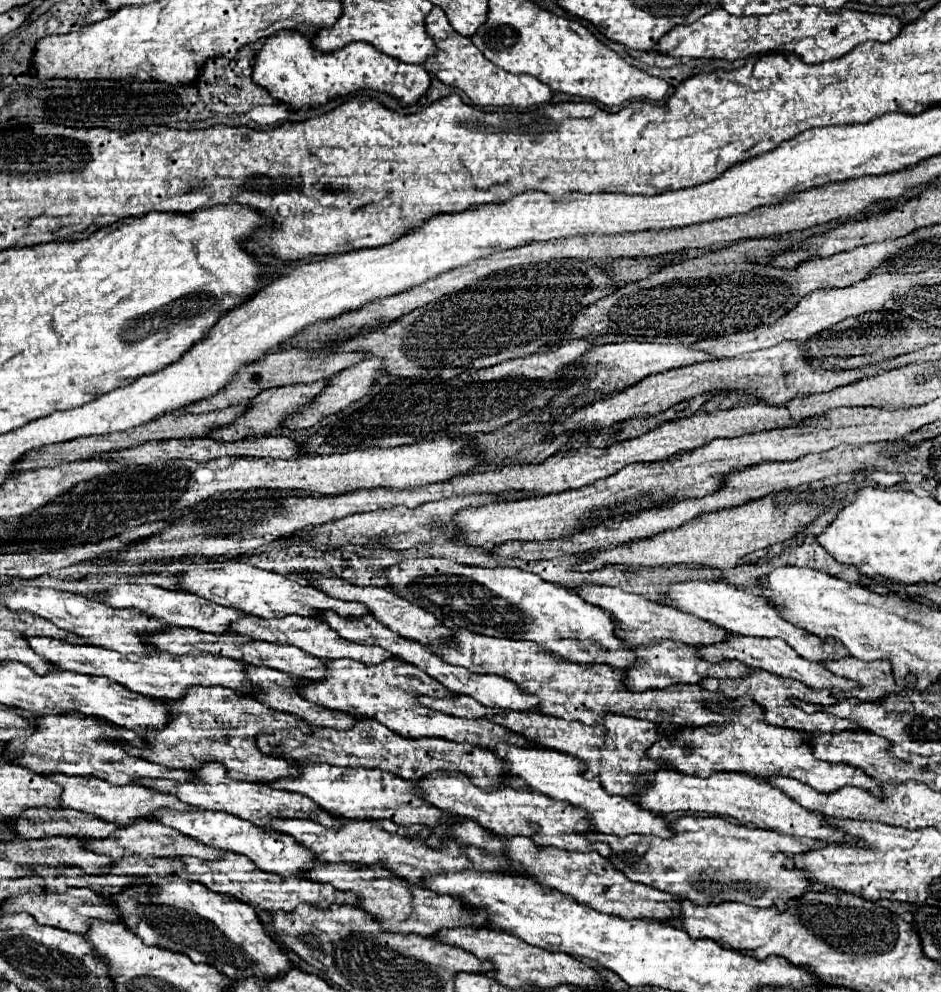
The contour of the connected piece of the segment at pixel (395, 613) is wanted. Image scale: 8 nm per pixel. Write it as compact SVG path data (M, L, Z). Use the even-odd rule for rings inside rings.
M317 575L317 577L309 577L307 579L309 585L317 587L317 589L323 589L327 595L331 597L337 597L337 599L343 599L343 601L355 601L355 603L363 603L371 615L383 623L385 627L389 627L391 631L407 637L407 639L413 639L413 641L419 641L419 643L445 643L449 637L451 637L451 629L445 627L439 619L435 619L435 615L431 615L429 611L423 611L421 607L401 599L399 595L391 593L387 587L359 587L359 585L353 585L345 579L339 579L339 577L325 577L325 575Z

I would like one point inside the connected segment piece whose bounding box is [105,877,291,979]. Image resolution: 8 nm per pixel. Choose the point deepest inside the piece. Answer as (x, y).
(184, 916)

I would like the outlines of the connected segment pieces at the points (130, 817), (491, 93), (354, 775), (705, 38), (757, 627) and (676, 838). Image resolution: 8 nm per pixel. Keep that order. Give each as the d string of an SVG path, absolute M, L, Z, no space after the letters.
M49 773L47 779L51 779L53 783L63 787L63 793L59 797L59 805L61 807L69 807L75 811L83 811L83 813L91 813L99 819L105 821L113 821L117 825L127 825L133 823L139 817L151 817L151 811L159 809L159 807L171 807L171 809L187 809L185 803L181 803L179 799L175 799L175 795L165 795L165 793L157 793L151 791L143 785L111 785L105 779L99 777L71 777L71 775L63 775L63 773Z
M433 7L431 13L427 15L427 33L435 39L437 43L437 53L427 59L423 63L423 67L433 73L439 81L443 81L445 85L453 85L459 87L461 91L465 91L465 95L477 105L477 107L515 107L515 109L529 109L533 105L543 105L549 103L553 97L553 91L549 87L545 87L545 83L541 83L535 77L529 75L511 75L507 71L503 71L501 67L493 65L489 59L485 59L485 55L475 49L475 45L471 43L469 37L459 35L445 11L441 7Z
M295 763L295 765L299 771L297 777L283 777L263 785L269 785L271 789L285 789L291 793L305 795L313 799L323 811L331 815L343 815L349 819L389 819L397 825L411 823L431 825L435 823L435 819L443 819L443 815L449 815L423 801L411 781L399 779L397 775L391 775L387 771L335 767L327 763Z
M799 7L775 11L769 15L755 17L735 17L725 9L715 9L703 19L691 25L679 25L663 37L659 43L659 53L671 57L717 57L717 59L741 59L757 53L777 53L793 51L801 55L805 63L821 63L833 57L841 57L855 45L865 41L887 43L899 35L903 29L901 19L881 13L861 13L851 9L823 9L823 7Z
M679 581L679 583L671 583L665 595L671 601L671 605L679 611L697 615L699 619L705 619L709 623L715 623L717 627L727 629L729 633L741 633L753 637L779 637L787 645L791 645L801 657L807 657L811 661L827 661L827 659L849 655L843 651L841 643L835 643L833 639L817 639L805 629L791 625L771 607L771 603L767 603L759 595L749 593L745 589L737 589L721 581Z
M679 817L669 823L673 835L669 839L623 839L615 835L589 833L597 841L603 841L611 847L611 865L619 869L627 879L651 885L655 889L667 891L671 895L687 895L687 899L695 903L719 903L719 901L739 901L751 907L771 907L781 905L785 899L795 899L811 889L803 871L793 871L791 857L795 853L809 851L815 843L805 839L795 839L791 835L783 835L767 829L749 829L721 817Z

